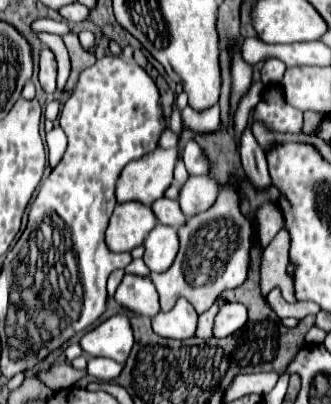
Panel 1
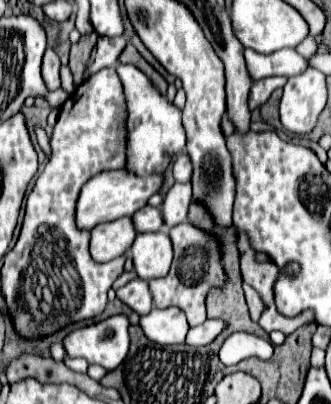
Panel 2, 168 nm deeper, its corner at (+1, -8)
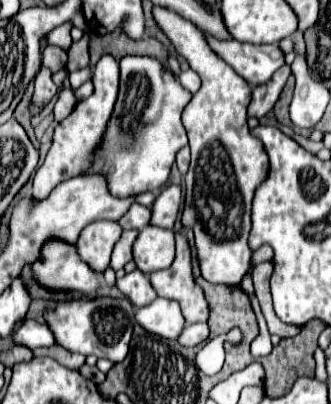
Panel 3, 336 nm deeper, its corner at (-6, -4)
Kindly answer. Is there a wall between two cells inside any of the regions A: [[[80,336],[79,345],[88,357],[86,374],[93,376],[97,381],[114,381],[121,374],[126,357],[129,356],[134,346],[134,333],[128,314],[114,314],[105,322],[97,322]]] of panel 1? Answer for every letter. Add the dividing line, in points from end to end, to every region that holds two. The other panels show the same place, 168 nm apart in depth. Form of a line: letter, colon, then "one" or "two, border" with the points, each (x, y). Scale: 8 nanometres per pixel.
A: two, border (88, 357), (97, 356), (114, 359), (122, 365)

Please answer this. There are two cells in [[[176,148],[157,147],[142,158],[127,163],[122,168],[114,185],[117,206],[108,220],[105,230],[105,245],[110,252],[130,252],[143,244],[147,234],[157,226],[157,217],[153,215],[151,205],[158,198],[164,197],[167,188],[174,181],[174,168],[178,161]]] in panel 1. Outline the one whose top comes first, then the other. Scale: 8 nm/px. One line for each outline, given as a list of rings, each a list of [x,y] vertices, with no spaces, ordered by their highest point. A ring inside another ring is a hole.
[[[157,147],[142,158],[127,163],[114,185],[117,205],[134,201],[149,206],[164,197],[174,181],[177,155],[176,148]]]
[[[134,201],[115,206],[105,230],[105,245],[110,252],[130,252],[143,244],[147,234],[157,226],[151,205]]]

